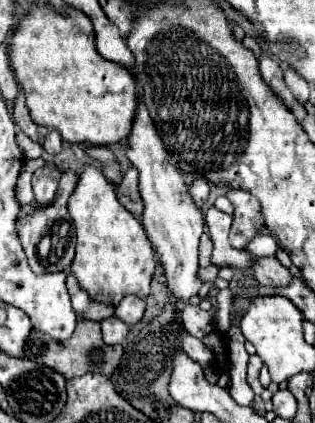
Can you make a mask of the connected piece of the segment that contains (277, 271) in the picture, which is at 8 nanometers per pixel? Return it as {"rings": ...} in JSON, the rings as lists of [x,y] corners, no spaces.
{"rings":[[[257,257],[253,263],[253,273],[255,273],[255,279],[269,289],[289,287],[293,283],[291,271],[283,267],[275,257],[267,257],[267,259]]]}

